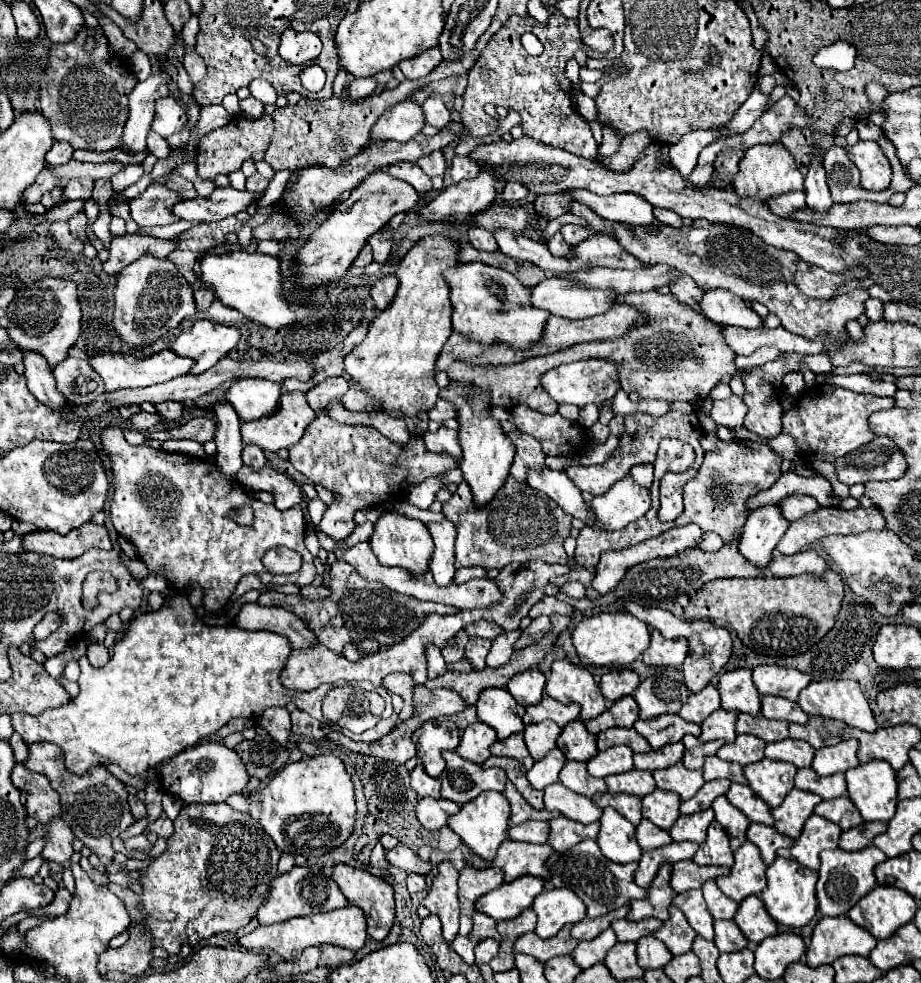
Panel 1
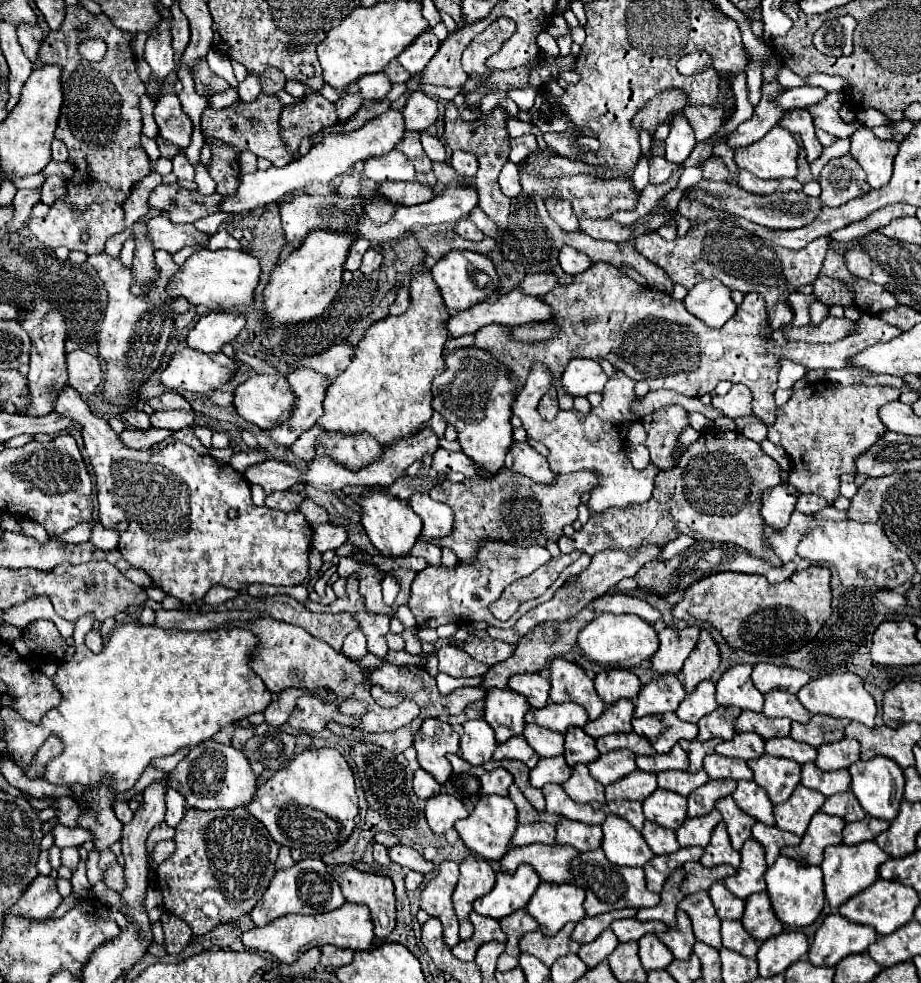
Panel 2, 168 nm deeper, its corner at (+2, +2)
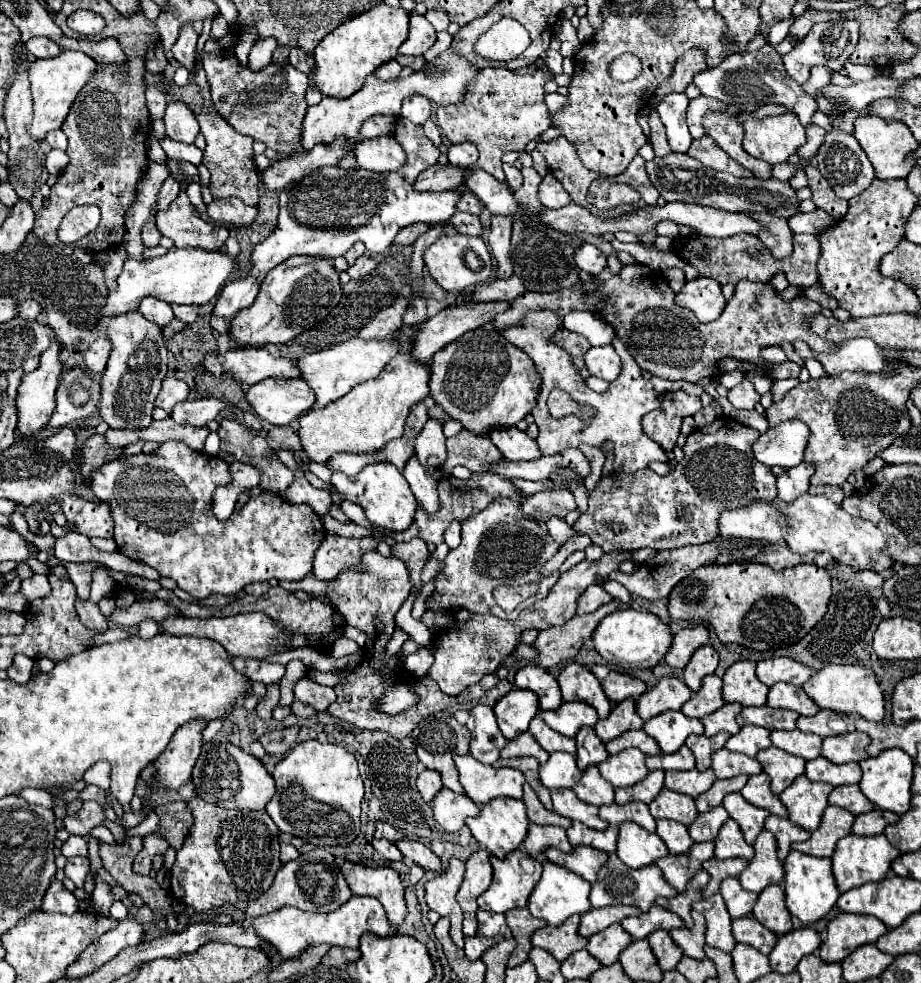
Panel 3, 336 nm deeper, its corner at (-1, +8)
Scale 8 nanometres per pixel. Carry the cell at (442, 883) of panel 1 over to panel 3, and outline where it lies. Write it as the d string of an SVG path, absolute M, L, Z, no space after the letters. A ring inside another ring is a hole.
M450 859L448 869L426 883L426 903L440 917L450 919L452 923L450 935L458 947L464 947L464 935L462 935L464 915L456 901L456 893L462 883L462 877L464 877L464 863L460 859Z

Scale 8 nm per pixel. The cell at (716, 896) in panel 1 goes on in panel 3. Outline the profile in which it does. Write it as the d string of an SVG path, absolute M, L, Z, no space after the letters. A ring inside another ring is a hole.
M728 877L728 879L722 881L720 895L724 897L726 907L728 907L732 919L750 917L752 915L752 909L756 905L756 899L758 899L756 893L744 891L742 885L740 885L740 881L736 877Z

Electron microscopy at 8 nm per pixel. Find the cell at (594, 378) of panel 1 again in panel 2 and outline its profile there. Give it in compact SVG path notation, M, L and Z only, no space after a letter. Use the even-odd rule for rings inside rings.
M573 359L563 371L561 387L571 397L587 397L589 393L601 393L607 383L607 375L601 365L591 359Z

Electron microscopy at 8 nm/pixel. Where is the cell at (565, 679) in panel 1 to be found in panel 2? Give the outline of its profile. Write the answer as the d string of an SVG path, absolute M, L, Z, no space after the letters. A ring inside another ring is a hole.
M553 659L549 665L549 671L551 671L551 677L549 677L551 701L555 703L573 701L577 705L583 705L589 719L597 719L603 713L605 703L597 695L593 681L579 665L567 659Z

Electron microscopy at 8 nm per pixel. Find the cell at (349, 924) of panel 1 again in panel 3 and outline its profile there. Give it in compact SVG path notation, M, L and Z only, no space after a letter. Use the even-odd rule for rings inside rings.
M352 897L348 903L344 903L332 913L304 913L296 907L282 907L264 917L256 917L252 921L252 927L260 937L270 941L270 945L274 945L284 959L294 959L304 949L316 947L322 943L358 949L362 933L376 933L380 937L386 937L392 933L392 925L386 919L386 911L382 903L376 901L374 897Z

